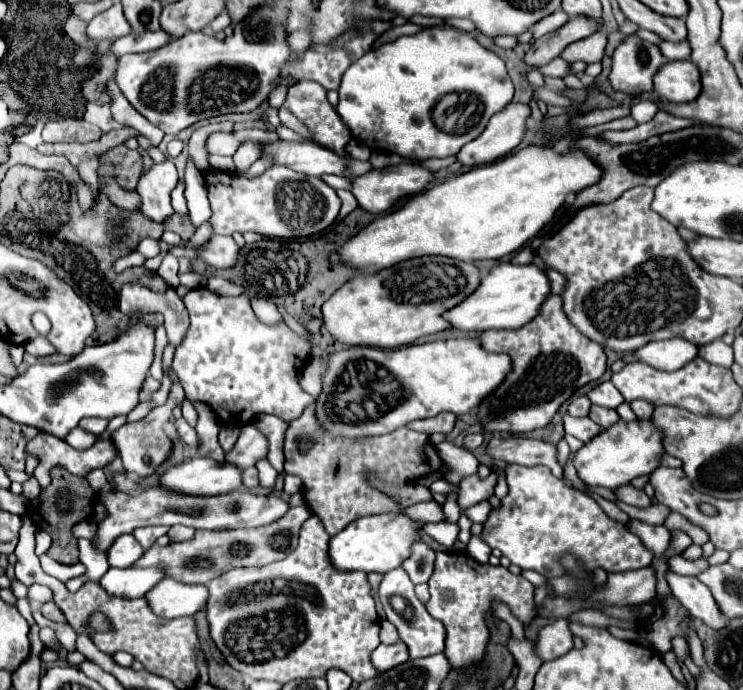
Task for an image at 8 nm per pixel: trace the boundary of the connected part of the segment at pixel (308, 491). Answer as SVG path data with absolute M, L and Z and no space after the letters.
M312 407L288 423L284 457L284 471L302 479L308 509L322 519L330 537L360 517L400 513L400 503L384 491L378 491L368 481L370 475L378 477L386 485L402 487L414 485L416 479L420 481L422 477L440 471L440 455L426 433L402 427L390 435L370 439L330 439L330 435L326 435L326 431L316 423Z

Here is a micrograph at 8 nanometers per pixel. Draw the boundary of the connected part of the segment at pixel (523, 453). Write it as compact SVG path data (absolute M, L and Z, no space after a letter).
M510 437L502 439L496 445L488 445L488 455L498 461L516 463L524 467L534 465L546 465L556 477L562 477L562 467L556 461L556 447L538 439L522 439L522 437Z

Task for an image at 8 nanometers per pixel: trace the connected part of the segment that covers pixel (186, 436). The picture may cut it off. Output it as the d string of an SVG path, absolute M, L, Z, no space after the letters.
M180 417L180 419L176 419L176 429L178 429L178 435L180 435L180 439L186 443L186 445L190 445L190 447L196 447L198 445L198 437L196 437L196 431L184 421L184 417Z

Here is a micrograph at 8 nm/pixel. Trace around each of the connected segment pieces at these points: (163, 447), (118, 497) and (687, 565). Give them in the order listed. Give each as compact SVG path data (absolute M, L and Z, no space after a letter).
M172 385L172 393L170 393L170 399L166 405L162 407L156 407L150 415L146 415L144 419L136 421L136 423L126 423L122 425L120 429L116 429L110 439L114 441L122 461L124 461L124 469L126 471L132 471L140 477L148 477L152 475L168 457L170 449L172 449L172 441L170 437L164 433L164 423L170 419L172 415L172 407L176 405L176 401L184 401L184 389L180 385Z
M150 487L144 495L124 495L120 491L108 491L100 495L100 503L106 507L106 517L100 521L96 537L92 539L98 551L108 551L114 539L122 533L132 533L138 527L148 525L188 525L194 529L236 529L236 527L258 527L278 521L290 509L288 503L276 495L250 495L244 491L234 491L216 497L182 497L170 495L160 487Z
M674 555L668 565L670 565L670 569L674 569L680 575L698 575L698 573L702 573L702 571L706 571L710 567L706 559L686 561L686 559L682 559L682 555Z

